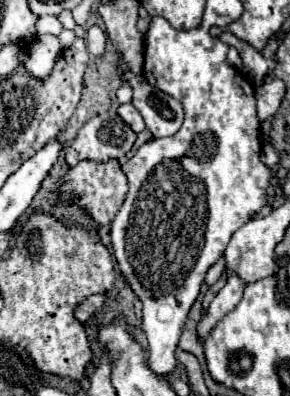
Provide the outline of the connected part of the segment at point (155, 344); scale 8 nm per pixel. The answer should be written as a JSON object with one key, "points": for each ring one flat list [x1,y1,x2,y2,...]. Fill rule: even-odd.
{"points":[[154,16,146,32,144,78,148,84,182,102,184,124,174,136,144,144,134,158,122,166,130,188,120,212,112,220,110,236,118,266,144,306,142,332,150,344,148,368,166,380,174,374,178,338,208,268,224,254,228,238,266,204,266,188,272,178,270,168,260,162,262,144,254,88,228,64,226,52,228,46,212,38,204,26,196,30,176,30,168,26,164,18]]}

